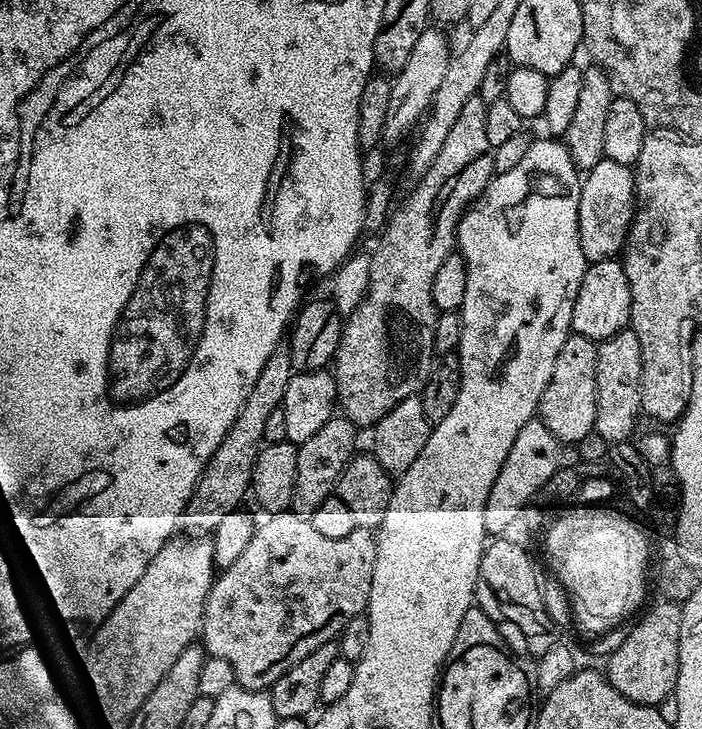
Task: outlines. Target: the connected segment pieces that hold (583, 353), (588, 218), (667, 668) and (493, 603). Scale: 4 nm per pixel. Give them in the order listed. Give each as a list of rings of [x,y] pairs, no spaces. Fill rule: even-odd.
[[[570,334],[554,358],[554,374],[540,399],[539,420],[554,434],[561,445],[576,446],[596,427],[596,375],[598,374],[597,341]]]
[[[603,159],[586,172],[580,185],[578,234],[582,242],[582,254],[589,264],[621,255],[623,246],[628,241],[628,228],[635,211],[636,178],[629,165]]]
[[[656,608],[651,616],[644,620],[632,633],[631,638],[619,641],[608,660],[606,675],[609,682],[616,690],[626,698],[630,698],[639,704],[659,706],[667,695],[675,693],[676,679],[678,678],[678,638],[682,634],[682,614],[679,608]]]
[[[493,539],[485,547],[478,570],[475,603],[495,624],[500,625],[500,633],[508,641],[516,646],[524,644],[523,651],[538,658],[546,650],[550,650],[550,646],[557,644],[558,627],[544,605],[542,580],[536,577],[538,568],[534,556],[532,558],[522,545],[508,539]]]

